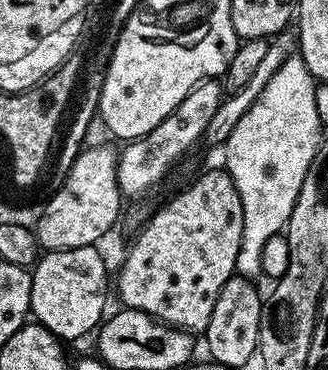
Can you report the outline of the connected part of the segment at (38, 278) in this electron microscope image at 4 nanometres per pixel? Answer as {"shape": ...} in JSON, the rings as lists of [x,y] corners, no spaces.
{"shape":[[[99,246],[44,251],[30,274],[30,315],[61,341],[91,336],[105,318],[104,306],[110,295],[110,271],[100,256]]]}

